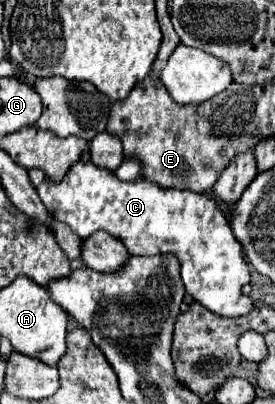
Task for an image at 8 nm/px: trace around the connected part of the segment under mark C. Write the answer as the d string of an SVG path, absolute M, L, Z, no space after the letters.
M84 160L74 162L62 182L53 182L42 170L28 174L46 210L66 222L82 240L104 230L118 238L132 256L174 256L180 262L186 292L218 316L240 318L256 308L250 296L242 296L242 286L250 282L242 246L234 238L224 210L208 194L162 188L150 180L122 182L114 172Z

